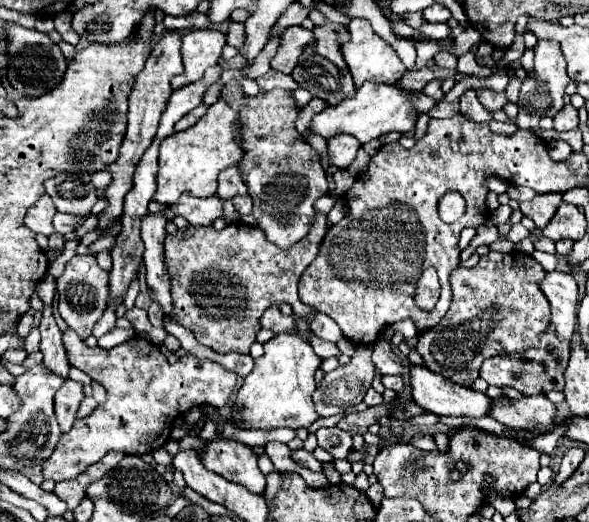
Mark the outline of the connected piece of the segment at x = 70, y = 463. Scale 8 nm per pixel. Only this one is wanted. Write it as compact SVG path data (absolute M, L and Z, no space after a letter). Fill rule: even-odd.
M68 329L64 333L64 347L72 367L82 369L86 375L98 381L106 389L108 399L98 405L90 417L76 419L74 427L60 435L52 457L48 457L42 467L44 479L52 481L78 477L108 451L144 455L160 449L170 439L176 417L193 407L210 405L220 409L228 405L236 385L234 371L194 355L178 359L174 365L170 365L158 345L140 337L128 339L122 345L106 351L100 347L88 347L72 329Z

